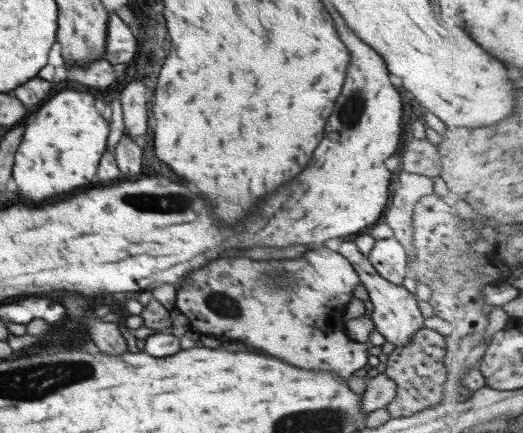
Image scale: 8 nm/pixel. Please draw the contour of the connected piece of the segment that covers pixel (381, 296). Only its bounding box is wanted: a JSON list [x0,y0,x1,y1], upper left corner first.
[337,241,428,347]

